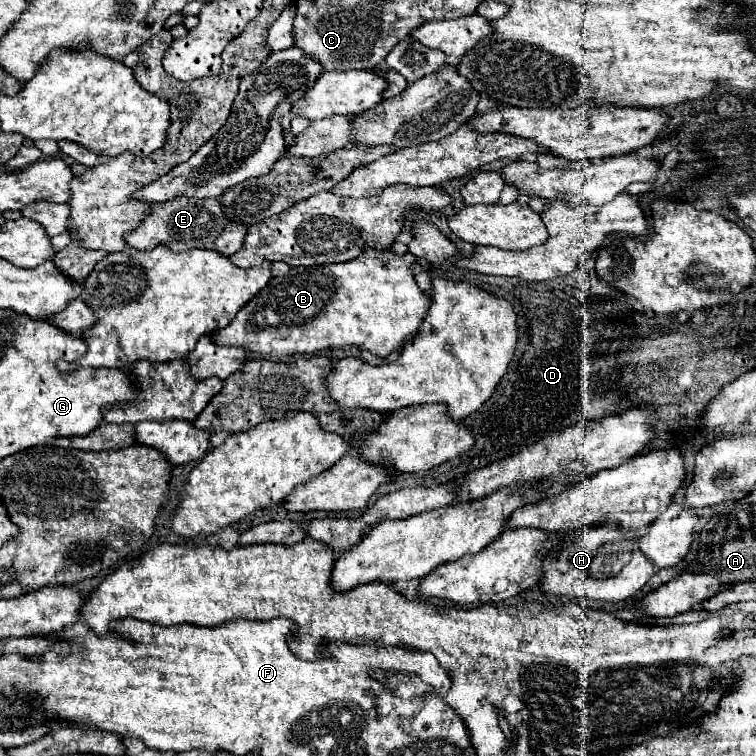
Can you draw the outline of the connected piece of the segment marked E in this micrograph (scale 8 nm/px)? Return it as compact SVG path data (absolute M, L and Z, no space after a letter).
M171 199L167 203L155 203L151 215L131 233L125 235L125 241L139 251L151 251L157 245L167 245L173 251L187 251L193 247L213 247L219 231L229 223L227 215L223 215L223 207L219 199Z

